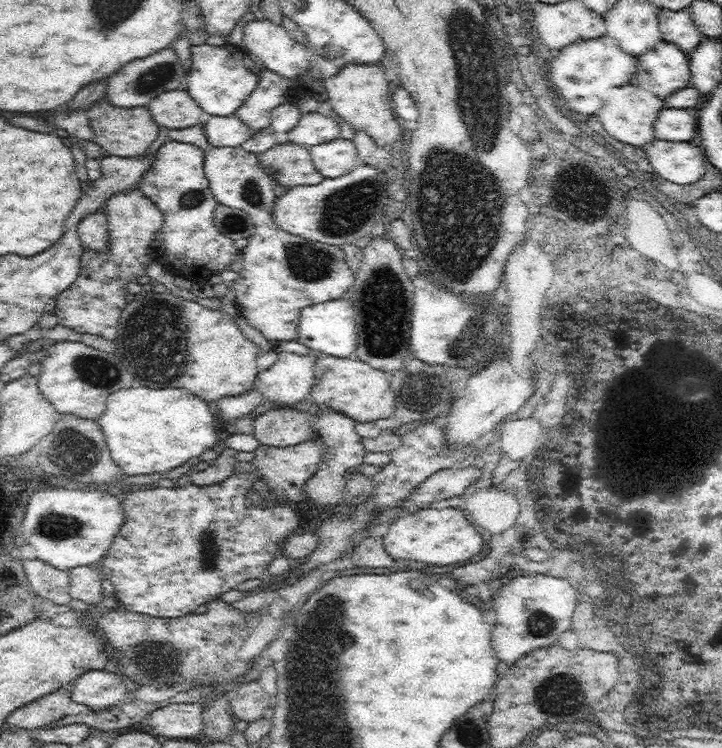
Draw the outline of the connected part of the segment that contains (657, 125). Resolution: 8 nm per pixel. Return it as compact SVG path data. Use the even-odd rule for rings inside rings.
M664 108L654 122L654 136L660 140L688 142L696 136L698 129L697 113L693 110Z

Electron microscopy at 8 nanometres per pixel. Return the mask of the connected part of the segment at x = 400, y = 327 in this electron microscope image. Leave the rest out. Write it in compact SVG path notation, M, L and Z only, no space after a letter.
M387 235L374 236L371 242L362 249L363 257L355 274L352 294L349 295L354 307L355 329L357 330L357 347L354 356L391 376L394 370L402 370L406 357L411 354L410 322L415 288L402 266L402 250Z

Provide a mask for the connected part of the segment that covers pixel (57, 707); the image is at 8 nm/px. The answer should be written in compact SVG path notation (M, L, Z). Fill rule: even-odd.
M58 687L42 698L20 706L6 720L6 729L24 728L32 731L38 727L48 727L51 722L65 717L71 702L69 687Z

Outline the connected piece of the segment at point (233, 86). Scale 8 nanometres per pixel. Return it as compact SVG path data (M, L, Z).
M205 43L192 45L190 52L192 64L185 80L184 90L207 117L235 114L258 86L261 78L259 66L248 57L246 50L236 45L213 46Z

